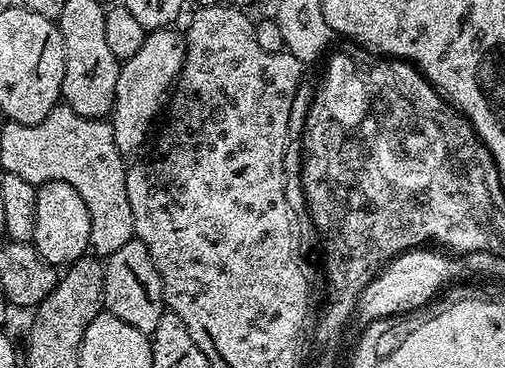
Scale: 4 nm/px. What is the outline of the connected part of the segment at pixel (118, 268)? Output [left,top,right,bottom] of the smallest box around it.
[102,237,164,333]

